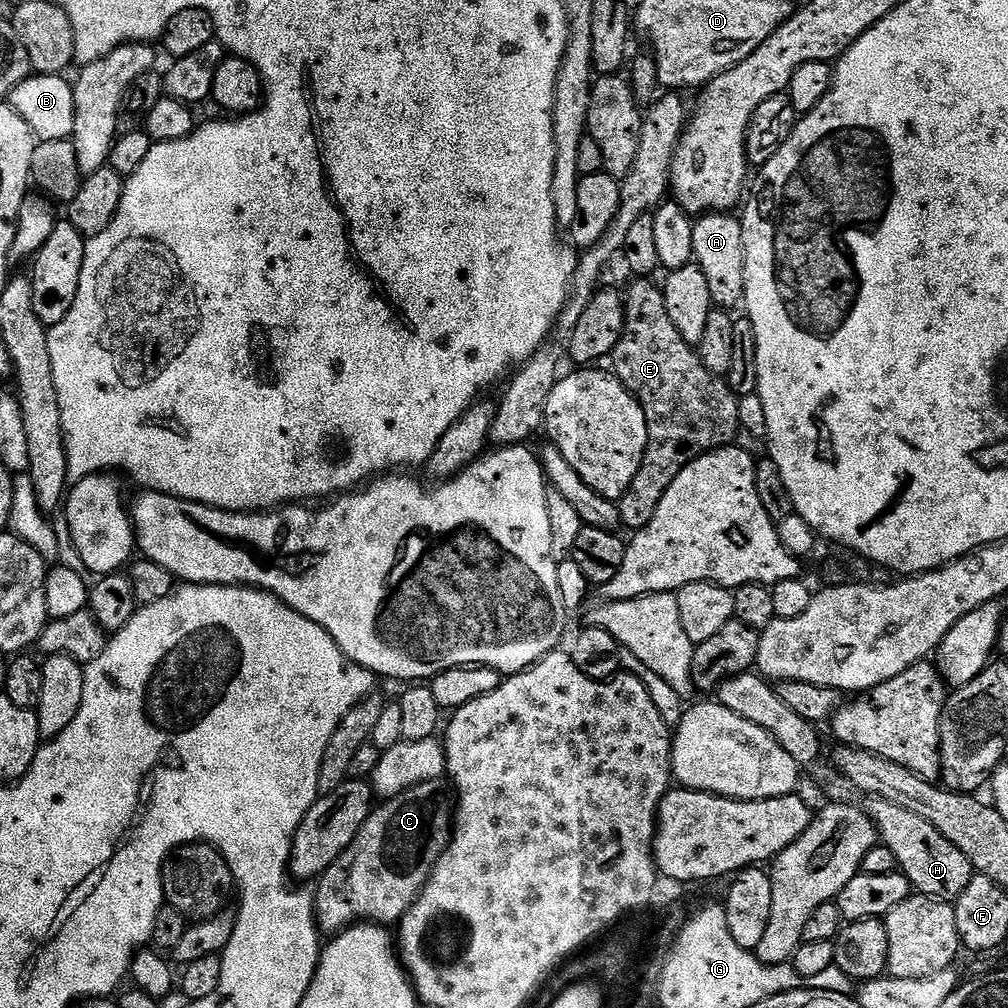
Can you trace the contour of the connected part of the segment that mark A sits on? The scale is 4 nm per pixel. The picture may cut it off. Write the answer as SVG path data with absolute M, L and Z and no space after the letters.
M731 211L706 212L695 217L692 229L692 258L702 274L706 274L713 305L720 310L736 310L736 307L739 309L744 303L746 290L746 246L742 246L740 216Z

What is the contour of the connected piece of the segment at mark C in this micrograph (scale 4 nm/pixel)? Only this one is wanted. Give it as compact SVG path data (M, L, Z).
M443 779L422 782L402 794L385 799L381 804L384 804L381 808L373 807L369 811L362 830L358 830L358 838L354 838L354 842L346 846L338 862L334 862L334 866L330 866L330 870L326 870L315 885L316 927L321 933L345 932L352 925L361 922L381 926L395 925L420 897L420 892L436 869L436 863L452 840L454 792Z

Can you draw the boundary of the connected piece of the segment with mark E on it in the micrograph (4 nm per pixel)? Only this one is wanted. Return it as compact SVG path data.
M632 282L628 288L628 296L624 300L624 332L610 357L611 371L628 387L628 391L635 396L644 408L648 423L648 445L646 454L642 458L642 466L630 482L626 494L619 498L620 522L626 529L632 528L633 533L641 532L654 518L654 510L658 502L666 494L666 490L678 478L678 474L691 460L696 460L703 452L711 452L713 448L727 448L733 443L742 429L738 418L740 401L732 393L732 389L721 377L710 374L706 366L702 366L699 351L678 334L674 322L670 322L670 314L666 314L664 293L652 282Z

